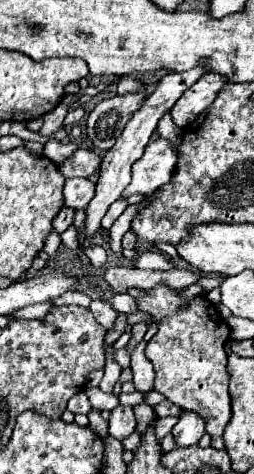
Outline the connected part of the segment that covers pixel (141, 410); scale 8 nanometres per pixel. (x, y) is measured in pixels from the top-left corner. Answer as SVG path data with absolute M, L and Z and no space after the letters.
M137 404L137 406L133 406L133 410L135 410L137 424L139 424L137 430L141 430L141 432L145 432L147 430L147 424L151 424L151 420L157 418L155 412L153 412L153 408L149 404Z

